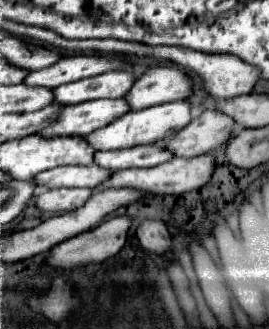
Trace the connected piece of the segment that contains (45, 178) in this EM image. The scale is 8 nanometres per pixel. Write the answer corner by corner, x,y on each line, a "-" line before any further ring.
58,166
40,172
34,182
48,188
96,188
112,176
110,170
92,166

